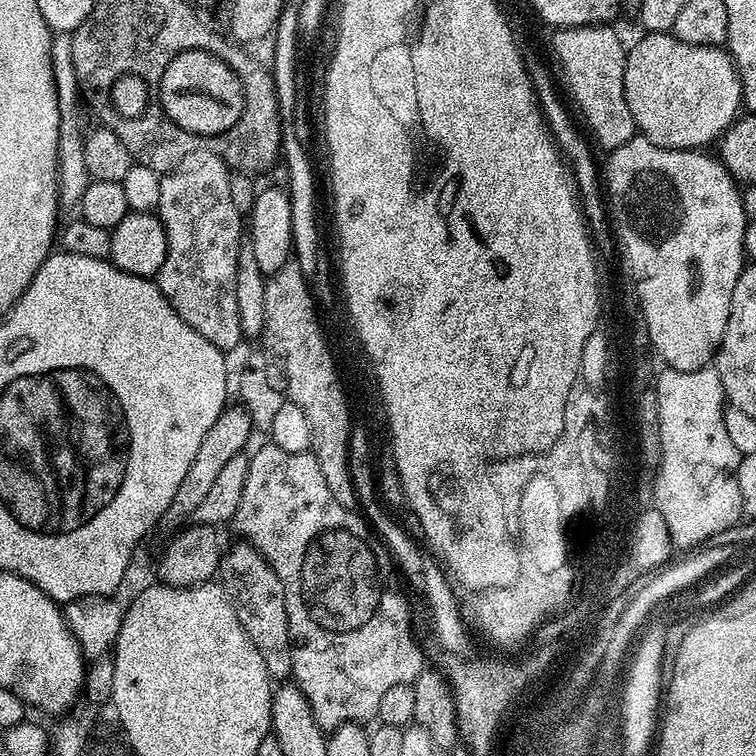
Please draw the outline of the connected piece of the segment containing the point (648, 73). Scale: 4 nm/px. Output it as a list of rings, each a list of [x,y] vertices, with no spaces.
[[[650,32],[641,37],[633,48],[631,45],[627,49],[624,75],[626,106],[630,106],[630,114],[634,114],[639,135],[663,148],[685,150],[700,150],[711,140],[717,141],[742,108],[740,75],[732,57],[723,47],[690,46],[690,42],[682,42],[667,32]]]

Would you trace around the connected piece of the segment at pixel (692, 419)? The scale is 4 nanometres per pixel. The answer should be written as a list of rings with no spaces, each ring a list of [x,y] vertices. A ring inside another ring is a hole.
[[[709,366],[689,372],[665,367],[663,371],[664,373],[661,376],[659,373],[654,380],[658,418],[661,420],[661,445],[664,447],[664,469],[654,492],[659,497],[659,509],[662,518],[666,518],[666,530],[670,530],[673,549],[696,550],[707,545],[711,536],[719,537],[724,534],[719,532],[734,527],[744,516],[742,494],[738,494],[736,481],[741,454],[734,450],[730,437],[726,435],[726,397],[722,378],[718,378],[715,367]]]

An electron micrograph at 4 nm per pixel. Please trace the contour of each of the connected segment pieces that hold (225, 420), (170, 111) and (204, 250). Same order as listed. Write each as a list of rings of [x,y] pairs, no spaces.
[[[225,407],[218,422],[214,422],[214,426],[206,430],[206,438],[202,438],[202,446],[198,446],[198,454],[194,454],[194,462],[190,462],[190,470],[186,470],[186,475],[182,477],[182,483],[178,485],[178,490],[174,494],[174,502],[170,502],[166,510],[163,519],[165,525],[180,526],[191,518],[194,510],[198,510],[199,504],[206,498],[214,481],[218,479],[218,474],[226,467],[226,462],[230,462],[230,458],[239,456],[245,451],[244,447],[252,436],[252,420],[248,417],[246,409],[232,407]]]
[[[189,48],[177,52],[175,58],[163,71],[160,81],[157,81],[156,90],[158,90],[157,101],[170,118],[173,127],[182,128],[190,134],[205,136],[205,138],[219,136],[234,126],[244,109],[245,96],[241,80],[221,59],[201,48]]]
[[[215,154],[209,155],[209,157],[209,160],[200,160],[197,164],[190,165],[189,168],[181,167],[179,170],[173,170],[161,175],[162,195],[158,198],[156,212],[162,222],[162,226],[166,230],[166,262],[162,262],[160,271],[156,273],[154,279],[159,284],[162,294],[170,302],[170,306],[174,306],[174,310],[182,318],[182,322],[186,322],[186,326],[198,330],[198,334],[202,334],[202,338],[206,338],[206,342],[210,342],[215,348],[219,348],[221,352],[228,354],[231,353],[231,348],[239,346],[240,340],[242,341],[242,337],[244,336],[242,322],[238,322],[238,298],[234,298],[234,278],[238,270],[238,250],[242,243],[242,237],[240,237],[242,213],[234,206],[234,202],[230,199],[230,182],[232,181],[232,176],[230,175],[228,165]]]

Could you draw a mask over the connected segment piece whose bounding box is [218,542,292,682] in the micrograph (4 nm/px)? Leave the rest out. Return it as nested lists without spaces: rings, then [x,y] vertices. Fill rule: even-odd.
[[[236,543],[240,544],[234,545],[229,552],[227,549],[220,557],[219,583],[234,606],[234,614],[238,614],[238,622],[242,622],[242,630],[246,630],[250,642],[254,642],[254,650],[262,654],[269,677],[276,682],[287,681],[292,675],[292,639],[282,582],[253,544]]]

